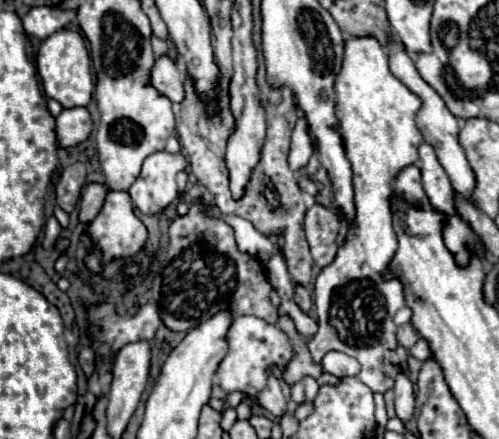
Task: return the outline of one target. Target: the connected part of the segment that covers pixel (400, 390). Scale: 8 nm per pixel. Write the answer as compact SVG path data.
M398 373L394 379L394 405L396 405L396 415L406 423L416 409L416 391L406 373Z

